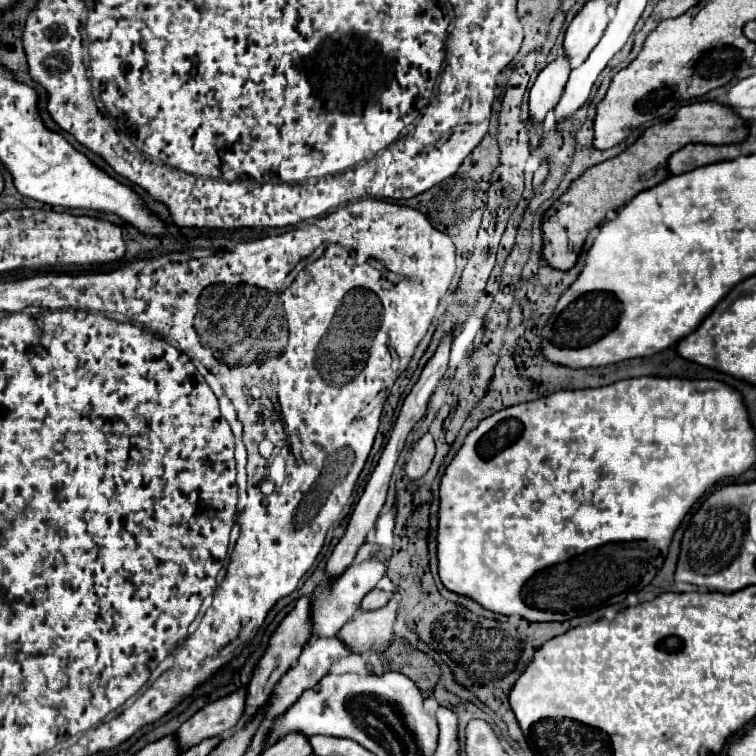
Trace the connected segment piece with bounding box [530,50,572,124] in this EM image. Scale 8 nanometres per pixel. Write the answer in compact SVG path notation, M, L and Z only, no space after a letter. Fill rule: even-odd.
M558 52L558 58L552 60L536 78L532 90L530 90L530 118L534 124L544 122L548 114L552 112L554 104L564 92L566 80L572 72L568 56L564 52Z

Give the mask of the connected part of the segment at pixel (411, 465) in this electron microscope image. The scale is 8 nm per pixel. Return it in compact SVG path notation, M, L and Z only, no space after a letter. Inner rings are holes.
M427 432L412 448L412 456L406 464L406 474L410 480L422 478L435 456L436 446L432 435Z

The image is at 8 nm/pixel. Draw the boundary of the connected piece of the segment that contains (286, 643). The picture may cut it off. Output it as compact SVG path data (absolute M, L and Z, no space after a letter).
M302 596L296 602L296 608L282 620L282 624L278 626L278 630L272 634L268 650L266 650L264 658L260 660L260 664L258 664L254 676L252 676L252 682L248 686L248 700L246 700L246 706L244 706L244 720L248 720L250 716L256 716L254 714L256 710L262 710L262 706L266 704L266 700L272 694L274 686L278 684L278 680L300 658L300 654L302 654L302 650L308 644L310 634L312 634L312 620L308 620L310 618L310 606L312 606L312 596Z

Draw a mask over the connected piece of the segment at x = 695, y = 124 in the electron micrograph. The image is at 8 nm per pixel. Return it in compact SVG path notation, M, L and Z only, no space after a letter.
M694 102L682 106L676 116L660 126L654 124L642 132L642 136L628 146L620 156L614 156L606 162L600 162L588 168L582 176L578 176L570 188L544 212L542 218L542 258L554 270L570 270L582 250L586 234L606 218L608 210L616 210L632 200L638 192L648 190L668 178L668 158L684 148L690 142L704 142L704 144L736 144L744 140L748 134L746 122L736 116L734 110L726 108L718 102Z

